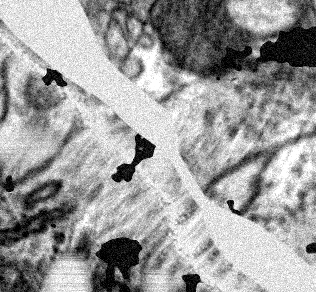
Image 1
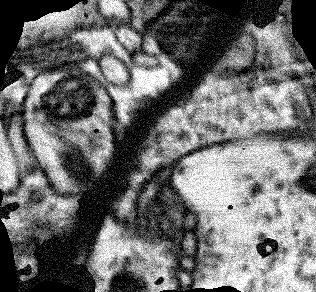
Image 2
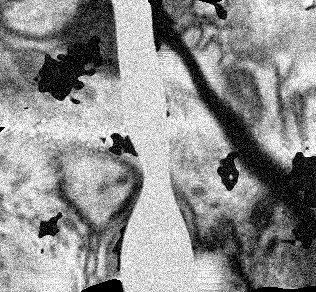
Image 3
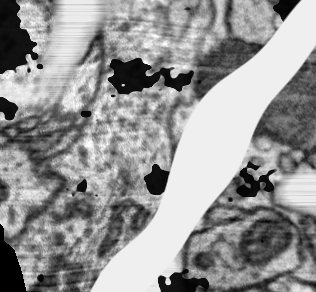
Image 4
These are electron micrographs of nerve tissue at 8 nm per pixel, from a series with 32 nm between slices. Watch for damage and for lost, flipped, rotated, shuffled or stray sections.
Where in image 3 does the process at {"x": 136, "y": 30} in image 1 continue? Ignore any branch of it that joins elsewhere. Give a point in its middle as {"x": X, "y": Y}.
{"x": 189, "y": 39}

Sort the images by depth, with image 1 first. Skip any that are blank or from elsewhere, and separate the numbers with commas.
1, 3, 4, 2

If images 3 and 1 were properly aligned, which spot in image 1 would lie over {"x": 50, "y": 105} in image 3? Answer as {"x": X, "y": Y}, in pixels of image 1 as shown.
{"x": 279, "y": 97}

